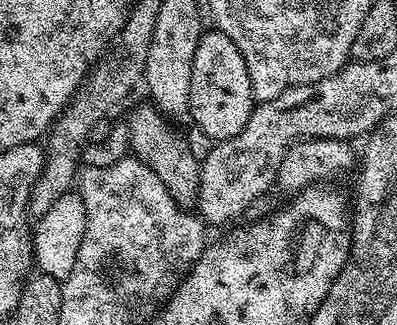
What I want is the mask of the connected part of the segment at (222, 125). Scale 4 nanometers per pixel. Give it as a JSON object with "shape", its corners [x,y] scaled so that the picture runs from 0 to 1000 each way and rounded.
{"shape":[[[511,95],[484,178],[476,366],[489,366],[481,372],[496,394],[514,400],[514,412],[531,418],[542,437],[572,431],[615,400],[642,317],[625,203],[615,203],[615,178],[605,154],[594,154],[594,129],[562,98]]]}

